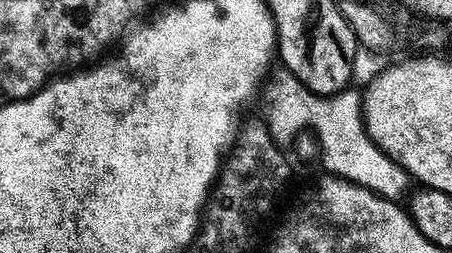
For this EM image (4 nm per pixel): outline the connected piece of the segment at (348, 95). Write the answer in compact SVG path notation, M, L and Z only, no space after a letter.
M283 76L275 86L265 125L272 138L280 144L294 143L299 133L310 128L318 137L322 157L327 157L328 175L355 182L383 198L402 199L409 175L371 139L365 121L364 99L355 88L342 90L339 94L315 94L296 78Z

